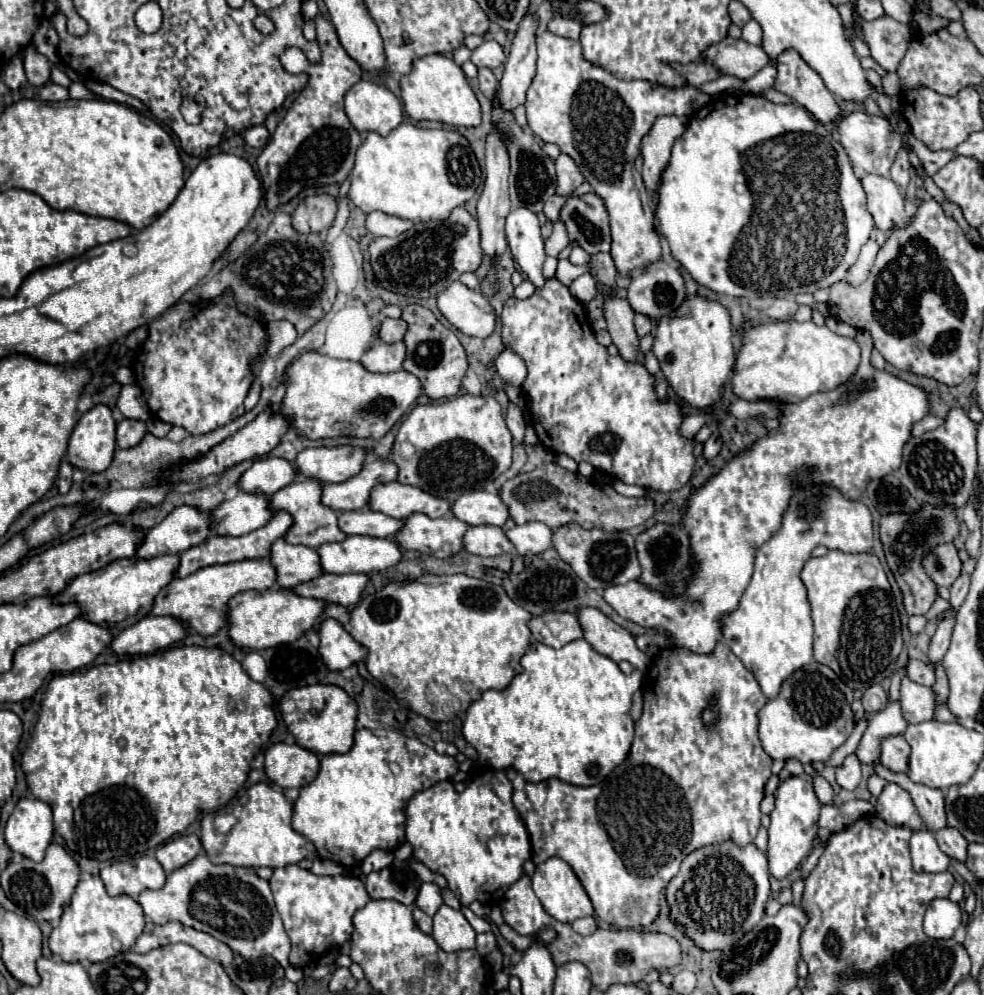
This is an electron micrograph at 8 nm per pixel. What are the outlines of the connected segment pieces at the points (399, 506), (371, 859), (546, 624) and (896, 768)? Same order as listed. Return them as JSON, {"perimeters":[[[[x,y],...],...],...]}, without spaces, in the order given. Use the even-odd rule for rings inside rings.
{"perimeters":[[[[389,482],[373,488],[369,508],[383,510],[383,514],[395,514],[395,518],[407,518],[415,512],[423,512],[431,518],[441,518],[451,512],[451,502],[437,498],[417,486]]],[[[373,850],[361,864],[361,872],[363,874],[371,874],[375,870],[387,868],[393,862],[393,852],[389,850]]],[[[547,612],[543,616],[535,616],[529,622],[533,638],[551,648],[561,648],[573,640],[583,638],[583,628],[575,614],[567,612]]],[[[903,736],[887,738],[883,742],[883,754],[881,754],[881,764],[891,770],[891,772],[907,772],[909,768],[909,746]]]]}

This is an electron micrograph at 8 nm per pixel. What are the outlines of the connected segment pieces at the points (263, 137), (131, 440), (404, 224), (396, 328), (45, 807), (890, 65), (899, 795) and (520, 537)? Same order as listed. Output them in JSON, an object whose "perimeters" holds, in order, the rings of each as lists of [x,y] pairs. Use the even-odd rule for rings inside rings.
{"perimeters":[[[[251,126],[249,130],[245,130],[245,142],[253,148],[263,148],[269,140],[269,132],[265,126]]],[[[123,420],[119,426],[117,426],[117,446],[121,450],[127,450],[131,446],[137,446],[143,436],[147,434],[147,426],[145,422],[141,420]]],[[[371,212],[367,216],[367,228],[373,236],[399,236],[413,226],[411,220],[389,216],[383,212]]],[[[383,318],[383,322],[381,322],[381,330],[379,330],[379,338],[381,338],[383,342],[393,344],[393,342],[403,340],[405,332],[407,332],[407,322],[405,322],[405,320],[401,320],[401,318],[399,318],[399,320]]],[[[21,798],[7,820],[5,842],[35,862],[41,862],[53,838],[53,814],[47,802],[37,798]]],[[[881,16],[877,20],[861,20],[861,38],[867,42],[873,60],[885,68],[887,72],[895,72],[901,62],[907,42],[911,40],[913,28],[909,24],[901,24],[891,16]]],[[[889,784],[883,788],[877,804],[875,804],[877,816],[885,822],[895,822],[897,826],[907,826],[911,830],[921,830],[921,818],[909,798],[909,794],[899,788],[897,784]]],[[[527,522],[523,526],[513,526],[505,534],[513,542],[517,554],[523,556],[543,554],[545,550],[551,548],[553,538],[553,530],[543,522]]]]}

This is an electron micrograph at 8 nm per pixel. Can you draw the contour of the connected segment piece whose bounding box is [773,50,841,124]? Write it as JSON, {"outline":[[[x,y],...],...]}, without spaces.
{"outline":[[[795,50],[781,54],[777,66],[777,78],[773,88],[791,96],[795,102],[805,106],[821,124],[837,122],[841,118],[835,96],[825,88],[821,76],[811,70]]]}

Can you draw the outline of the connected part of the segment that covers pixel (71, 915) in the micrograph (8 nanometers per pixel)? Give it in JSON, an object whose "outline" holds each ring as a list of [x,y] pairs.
{"outline":[[[85,876],[79,880],[73,900],[61,916],[57,928],[49,936],[49,948],[65,962],[103,962],[119,952],[131,950],[145,926],[143,908],[131,896],[109,896],[99,876]]]}

